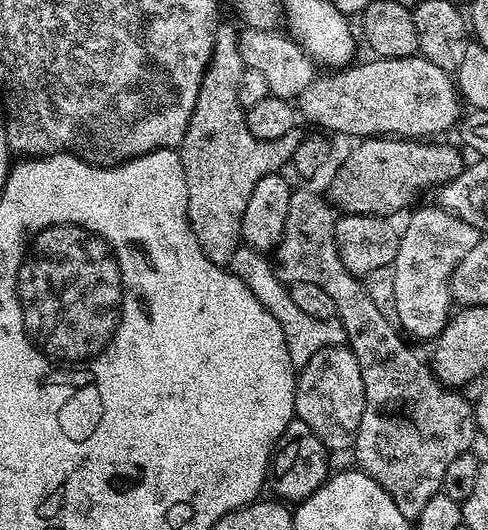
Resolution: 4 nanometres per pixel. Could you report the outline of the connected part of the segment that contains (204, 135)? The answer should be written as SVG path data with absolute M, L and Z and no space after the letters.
M222 22L218 26L217 34L213 36L209 52L209 64L199 85L199 97L195 101L195 109L191 113L191 121L187 125L187 133L183 137L179 148L183 156L183 178L187 185L187 213L189 224L203 249L203 253L213 263L227 265L235 253L235 249L242 246L241 226L243 225L243 209L247 209L247 200L251 192L263 177L280 172L281 166L288 164L293 158L295 149L302 137L300 130L287 133L283 137L274 139L260 139L247 129L245 108L239 101L239 77L245 72L245 62L237 48L239 38L238 28Z

